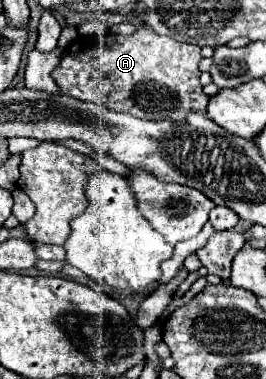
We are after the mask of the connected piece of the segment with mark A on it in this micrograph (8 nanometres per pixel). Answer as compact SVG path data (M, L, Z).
M142 25L128 37L108 33L76 39L64 51L60 65L52 71L52 79L62 95L102 103L140 119L182 121L190 111L206 113L208 97L200 85L200 59L200 47L160 37L148 25Z

